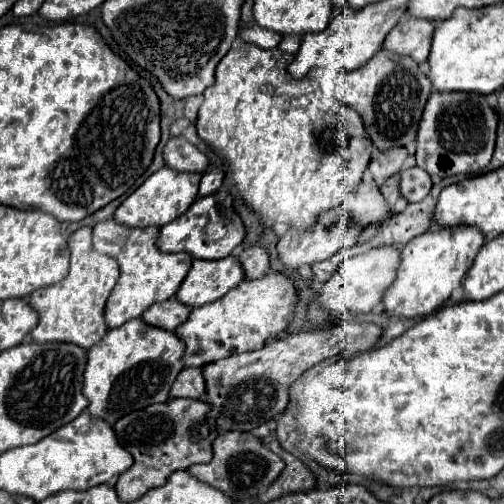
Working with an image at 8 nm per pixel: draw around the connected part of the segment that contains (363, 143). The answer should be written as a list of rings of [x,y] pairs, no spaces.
[[[254,43],[232,47],[218,63],[216,83],[204,91],[196,121],[198,137],[228,161],[228,173],[232,175],[236,189],[246,205],[262,217],[266,229],[274,227],[276,219],[294,227],[310,227],[318,213],[340,205],[346,199],[346,193],[362,181],[374,149],[360,115],[342,101],[322,99],[320,87],[312,75],[294,79],[286,71],[292,59],[294,55],[290,53],[280,49],[266,51]]]

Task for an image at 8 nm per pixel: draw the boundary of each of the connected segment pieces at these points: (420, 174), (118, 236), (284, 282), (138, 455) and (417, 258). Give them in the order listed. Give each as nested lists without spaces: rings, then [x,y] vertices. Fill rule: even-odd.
[[[412,167],[400,173],[400,191],[410,203],[422,201],[430,193],[430,189],[432,189],[432,179],[424,169]]]
[[[106,219],[94,225],[94,233],[92,233],[94,249],[106,255],[112,255],[120,263],[120,279],[104,309],[106,325],[110,329],[120,327],[126,321],[140,317],[150,305],[174,297],[186,273],[190,271],[192,255],[190,253],[162,253],[156,247],[158,233],[160,233],[158,227],[150,227],[150,229],[126,227],[126,225],[116,223],[114,219]]]
[[[268,271],[260,279],[244,279],[230,289],[222,299],[192,309],[186,323],[176,333],[186,343],[186,367],[202,367],[234,353],[246,353],[264,347],[268,339],[280,337],[294,315],[298,303],[296,285],[290,277],[278,271]]]
[[[168,399],[166,403],[150,405],[142,411],[134,411],[122,417],[114,429],[124,445],[134,457],[134,465],[122,473],[116,481],[116,491],[122,501],[132,501],[142,497],[148,489],[160,487],[168,477],[196,463],[208,463],[212,459],[212,443],[216,439],[216,423],[208,417],[210,403],[200,399]]]
[[[476,225],[440,227],[414,237],[414,241],[404,245],[398,277],[388,289],[388,293],[384,293],[382,303],[386,311],[400,317],[416,317],[432,313],[462,283],[482,245],[484,245],[484,233]]]

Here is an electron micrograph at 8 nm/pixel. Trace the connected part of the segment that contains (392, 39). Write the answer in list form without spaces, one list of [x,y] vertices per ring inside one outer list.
[[[404,17],[386,37],[384,49],[414,57],[418,63],[428,59],[434,35],[434,21]]]

